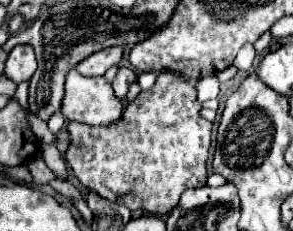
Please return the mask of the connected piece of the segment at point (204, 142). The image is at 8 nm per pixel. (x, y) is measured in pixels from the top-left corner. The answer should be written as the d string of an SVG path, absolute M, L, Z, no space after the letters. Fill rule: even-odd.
M161 72L151 90L139 92L139 96L125 104L123 116L107 126L87 126L69 122L69 168L85 188L91 188L101 198L127 204L131 210L143 210L149 214L169 214L179 196L189 188L201 188L207 182L207 156L211 144L211 122L199 116L201 104L197 102L197 90L177 76L175 72Z

